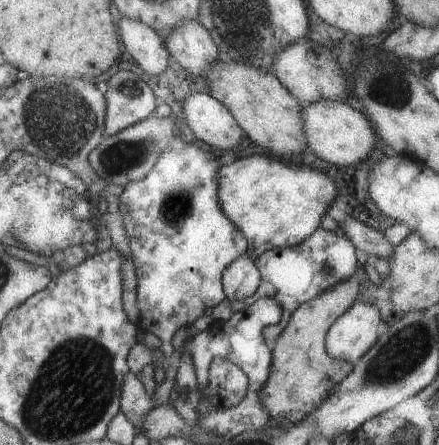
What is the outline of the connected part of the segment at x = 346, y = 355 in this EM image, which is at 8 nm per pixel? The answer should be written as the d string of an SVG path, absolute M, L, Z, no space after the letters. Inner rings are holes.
M356 300L327 329L326 353L334 359L353 363L378 339L380 312L375 305Z

